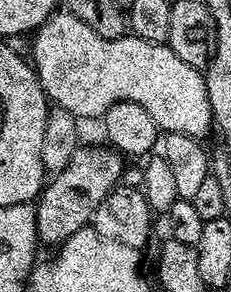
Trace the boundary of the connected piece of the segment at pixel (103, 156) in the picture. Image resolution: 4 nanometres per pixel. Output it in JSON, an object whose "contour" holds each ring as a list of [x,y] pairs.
{"contour":[[[79,146],[64,170],[42,189],[35,204],[37,237],[42,245],[59,246],[76,230],[86,227],[100,204],[118,187],[125,169],[124,157],[112,147],[104,147]]]}

